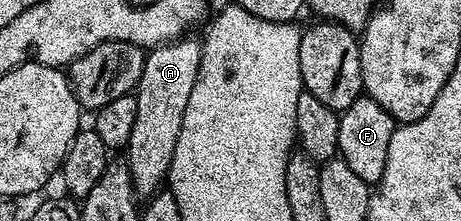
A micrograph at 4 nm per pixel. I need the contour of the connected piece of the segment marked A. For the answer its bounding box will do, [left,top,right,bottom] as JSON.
[126,38,204,197]

